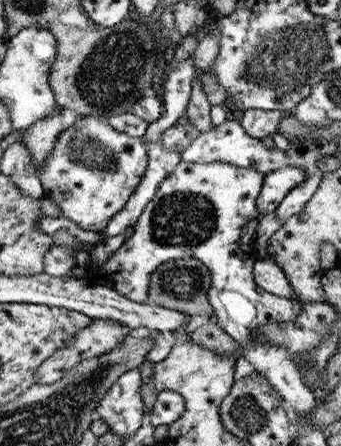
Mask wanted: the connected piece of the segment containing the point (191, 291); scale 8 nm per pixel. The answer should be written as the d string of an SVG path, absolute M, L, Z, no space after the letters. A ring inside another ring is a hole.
M180 258L165 261L156 268L151 275L151 292L144 304L154 304L163 308L170 308L188 315L215 315L208 299L208 292L212 285L210 270L194 258Z

